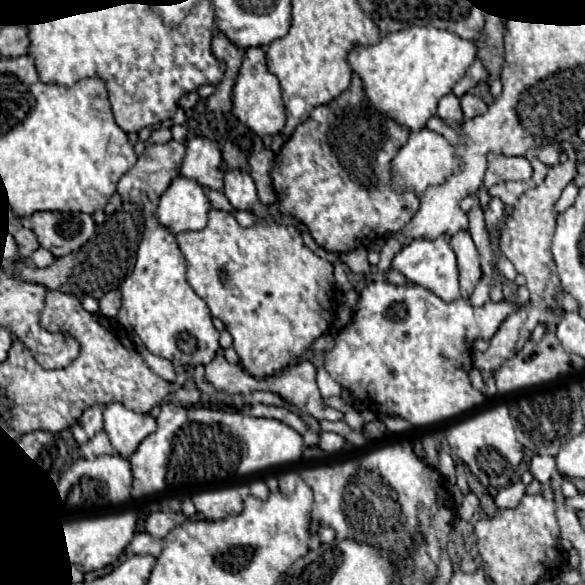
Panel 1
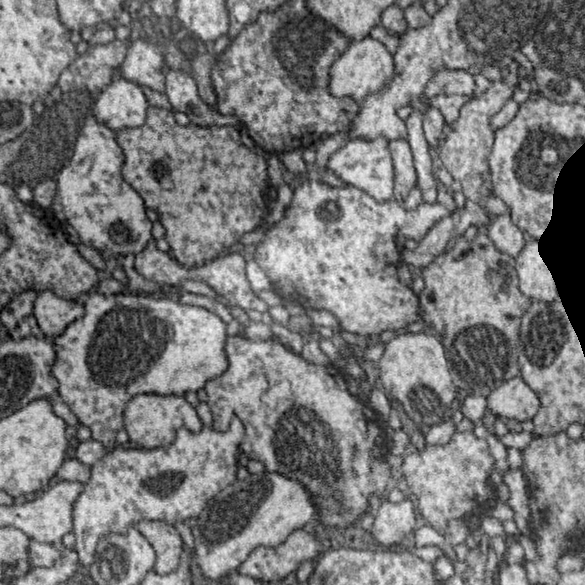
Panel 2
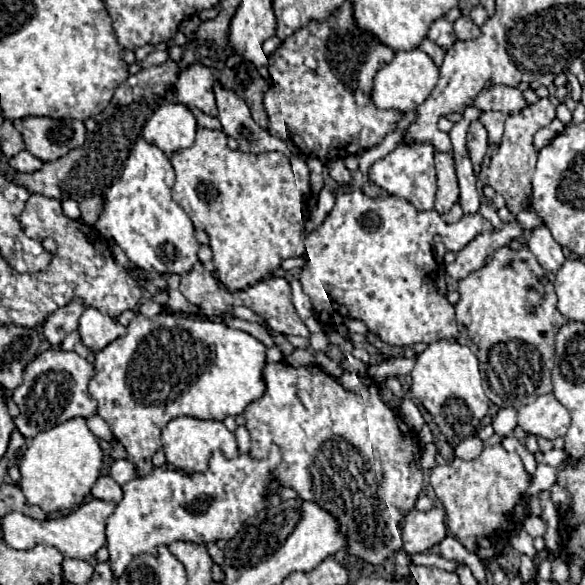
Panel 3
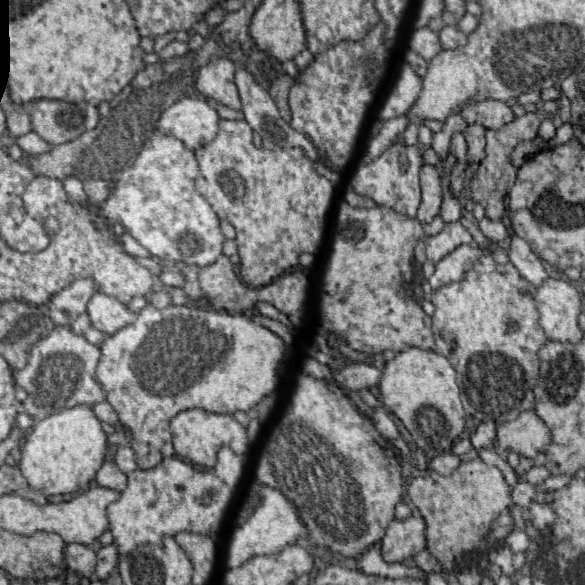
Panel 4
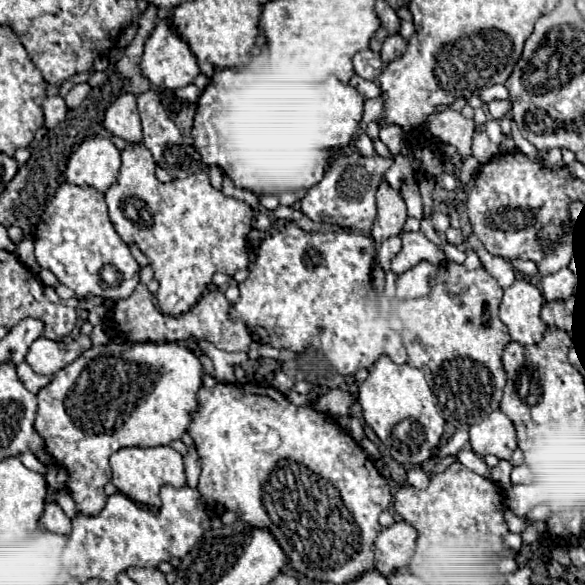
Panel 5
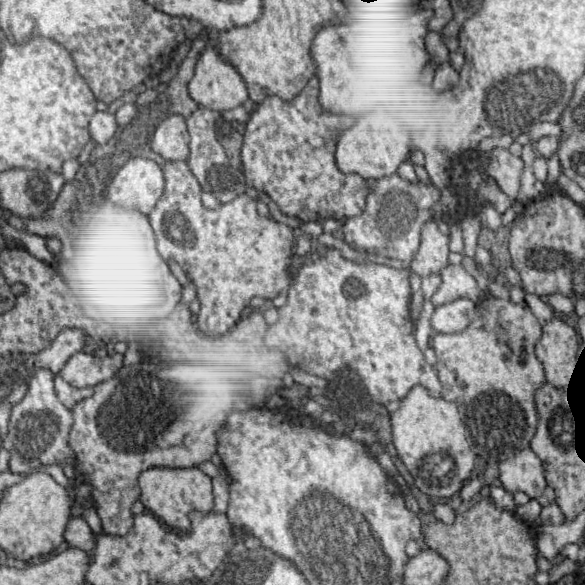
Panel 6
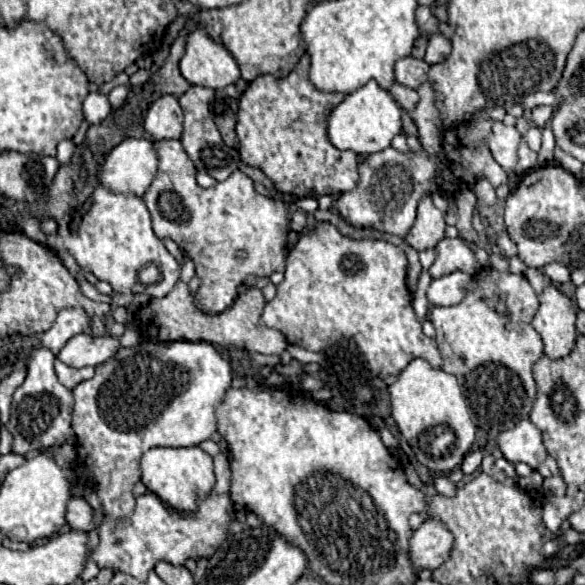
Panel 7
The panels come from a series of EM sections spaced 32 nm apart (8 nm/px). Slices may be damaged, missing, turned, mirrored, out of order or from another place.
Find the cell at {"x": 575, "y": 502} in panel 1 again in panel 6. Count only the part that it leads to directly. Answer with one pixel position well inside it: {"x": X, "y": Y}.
{"x": 552, "y": 514}

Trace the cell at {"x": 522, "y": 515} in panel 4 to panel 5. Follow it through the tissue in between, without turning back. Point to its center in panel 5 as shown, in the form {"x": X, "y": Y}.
{"x": 516, "y": 525}

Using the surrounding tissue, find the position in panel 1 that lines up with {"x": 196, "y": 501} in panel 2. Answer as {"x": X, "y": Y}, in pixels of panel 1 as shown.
{"x": 267, "y": 575}

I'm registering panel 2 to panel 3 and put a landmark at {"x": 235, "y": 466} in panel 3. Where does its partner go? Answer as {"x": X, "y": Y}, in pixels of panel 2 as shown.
{"x": 198, "y": 444}

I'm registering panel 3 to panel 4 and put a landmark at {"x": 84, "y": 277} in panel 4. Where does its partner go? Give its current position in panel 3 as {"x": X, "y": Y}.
{"x": 78, "y": 294}

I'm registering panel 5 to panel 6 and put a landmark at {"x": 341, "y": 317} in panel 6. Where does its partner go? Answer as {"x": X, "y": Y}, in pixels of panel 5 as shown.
{"x": 302, "y": 289}

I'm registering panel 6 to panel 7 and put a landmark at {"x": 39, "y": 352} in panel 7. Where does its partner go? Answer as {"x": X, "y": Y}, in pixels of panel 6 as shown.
{"x": 40, "y": 370}

